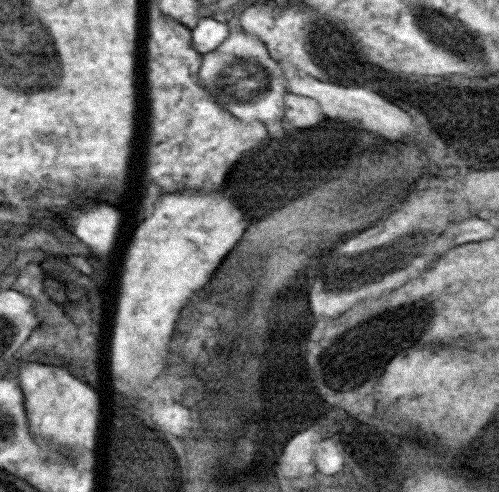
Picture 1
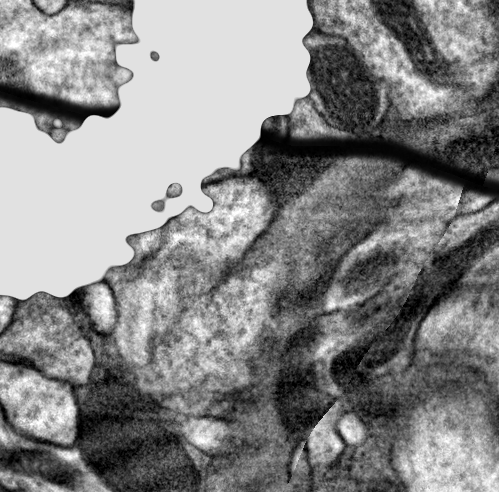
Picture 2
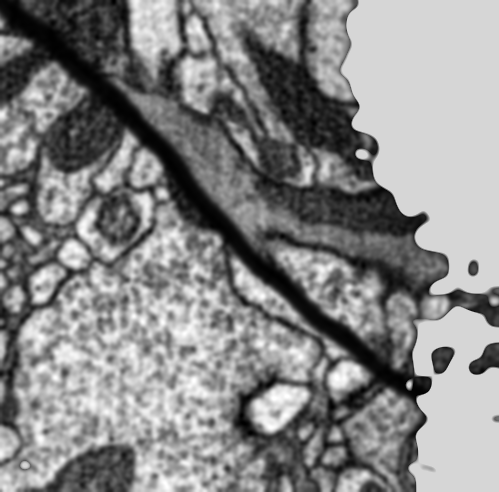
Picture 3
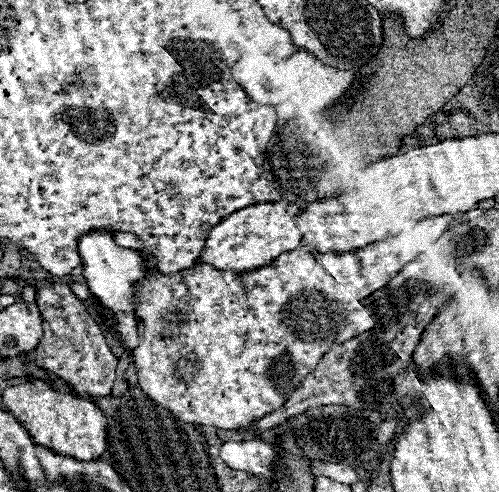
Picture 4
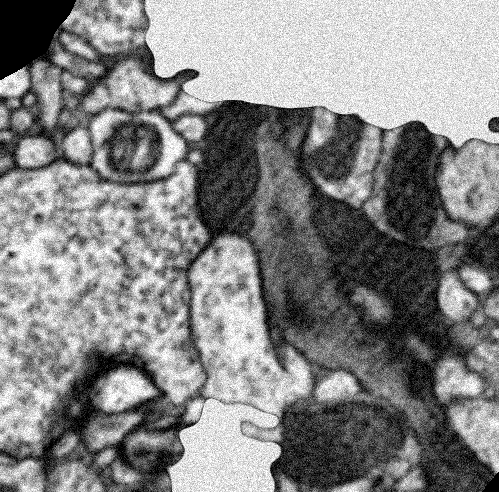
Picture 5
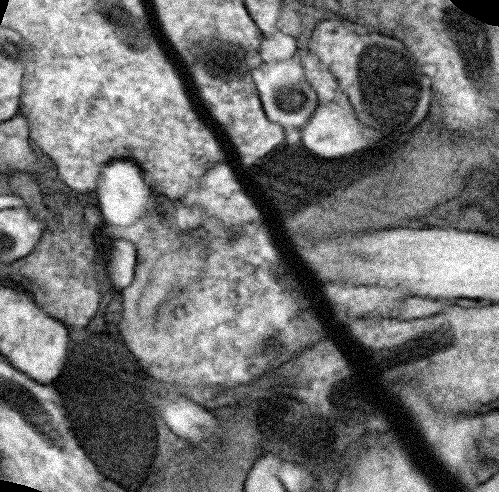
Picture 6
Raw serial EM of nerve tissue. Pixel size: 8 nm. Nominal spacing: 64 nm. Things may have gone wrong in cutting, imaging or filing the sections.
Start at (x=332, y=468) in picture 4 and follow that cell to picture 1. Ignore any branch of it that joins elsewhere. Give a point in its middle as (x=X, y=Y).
(x=330, y=460)

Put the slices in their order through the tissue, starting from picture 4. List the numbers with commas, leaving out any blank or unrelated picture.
4, 6, 2, 3, 1, 5

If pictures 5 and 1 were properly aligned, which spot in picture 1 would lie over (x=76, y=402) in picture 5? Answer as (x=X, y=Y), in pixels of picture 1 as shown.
(x=50, y=195)

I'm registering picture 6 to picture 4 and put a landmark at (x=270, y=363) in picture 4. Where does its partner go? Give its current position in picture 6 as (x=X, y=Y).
(x=254, y=340)

